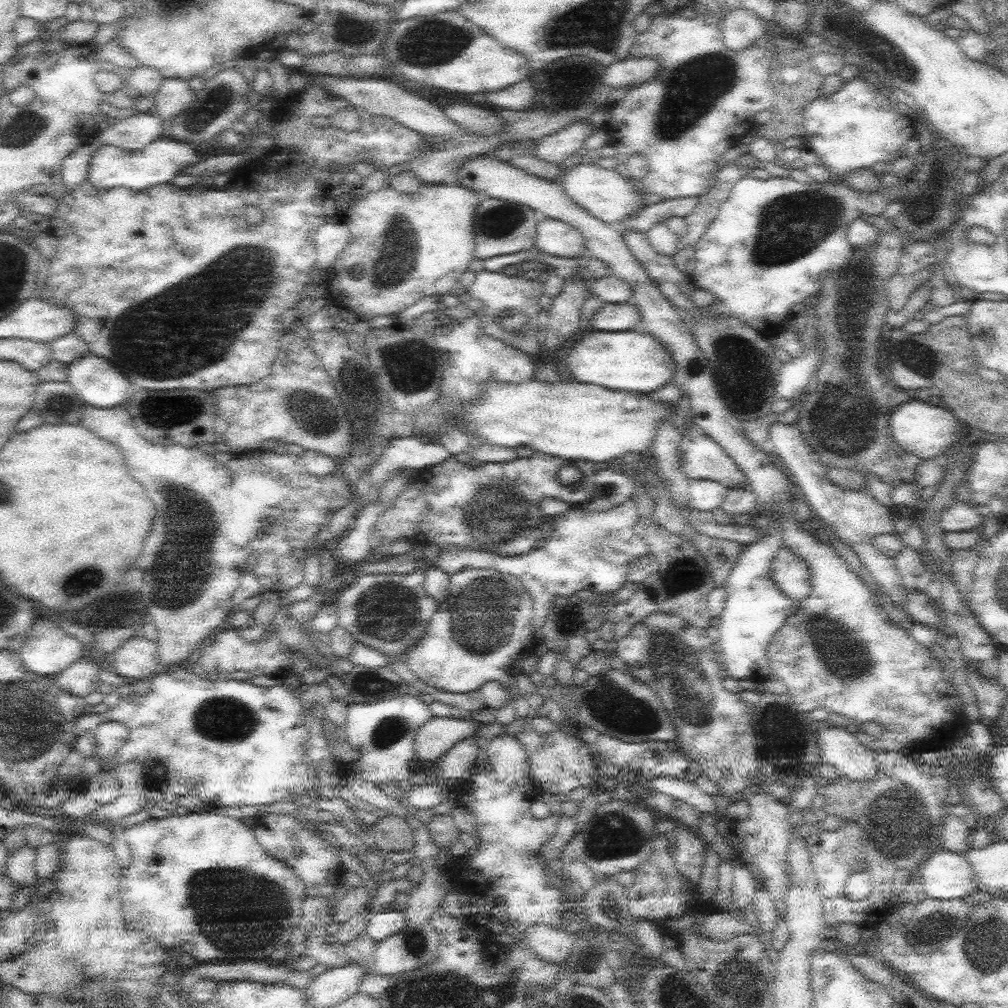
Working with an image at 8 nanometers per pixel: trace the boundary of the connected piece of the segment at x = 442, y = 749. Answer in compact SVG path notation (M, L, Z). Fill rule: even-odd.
M455 717L430 719L418 732L414 746L423 766L442 758L455 744L478 733L480 721Z

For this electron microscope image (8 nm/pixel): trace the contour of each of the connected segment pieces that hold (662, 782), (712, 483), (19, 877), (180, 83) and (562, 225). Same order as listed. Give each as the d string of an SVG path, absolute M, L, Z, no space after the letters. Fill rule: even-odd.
M659 776L647 783L647 791L662 792L691 804L700 812L715 813L714 796L704 792L695 782L670 776Z
M689 479L690 500L698 511L714 511L722 506L729 489L716 480Z
M28 845L9 854L6 873L15 883L21 884L22 887L39 883L35 865L36 855L35 848Z
M179 78L165 79L154 95L154 112L158 113L162 120L171 120L181 112L188 110L196 101L195 91L190 88L188 81Z
M540 218L536 245L543 253L576 258L587 252L586 240L569 222L555 218Z

